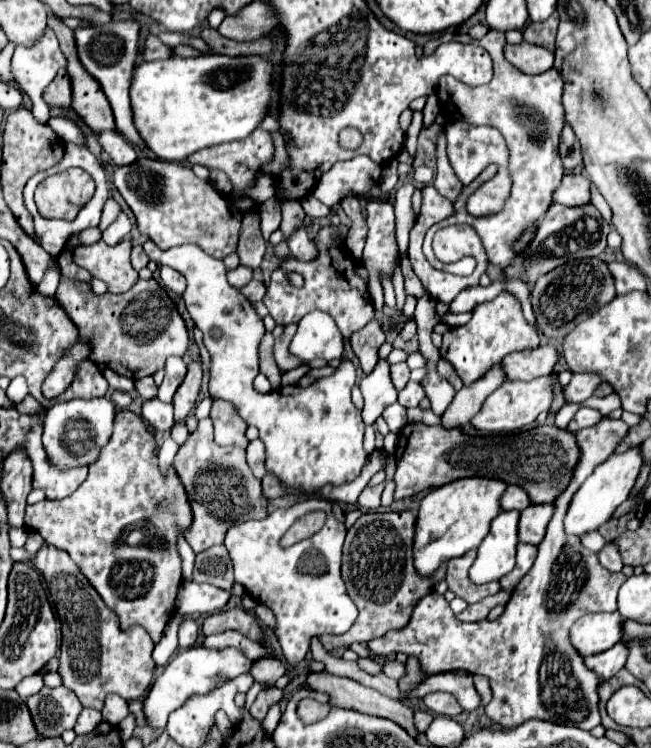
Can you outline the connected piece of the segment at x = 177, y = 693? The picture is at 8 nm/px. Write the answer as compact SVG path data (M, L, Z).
M203 645L189 647L181 651L173 661L165 667L165 671L157 677L153 683L149 695L143 701L143 711L147 715L147 721L151 727L165 727L165 721L171 711L179 709L189 697L193 695L209 695L215 691L217 683L231 681L241 673L247 673L251 669L253 661L247 659L239 649L207 649Z

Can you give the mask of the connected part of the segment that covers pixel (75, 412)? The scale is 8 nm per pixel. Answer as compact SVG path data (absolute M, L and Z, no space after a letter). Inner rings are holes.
M107 397L71 399L65 403L55 403L51 409L47 409L43 425L43 449L47 453L47 461L61 471L93 465L101 455L101 449L111 439L113 419L115 405Z

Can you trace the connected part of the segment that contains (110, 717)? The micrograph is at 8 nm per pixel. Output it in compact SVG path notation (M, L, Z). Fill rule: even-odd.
M109 695L105 697L105 707L103 707L103 721L111 723L111 725L119 725L125 717L127 717L129 709L127 709L127 701L117 697L117 695Z

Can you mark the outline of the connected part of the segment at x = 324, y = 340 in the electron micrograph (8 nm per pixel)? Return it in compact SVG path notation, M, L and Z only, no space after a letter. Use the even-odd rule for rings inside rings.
M313 311L299 321L299 329L289 345L289 351L305 363L311 359L341 359L343 337L333 317L321 311Z

